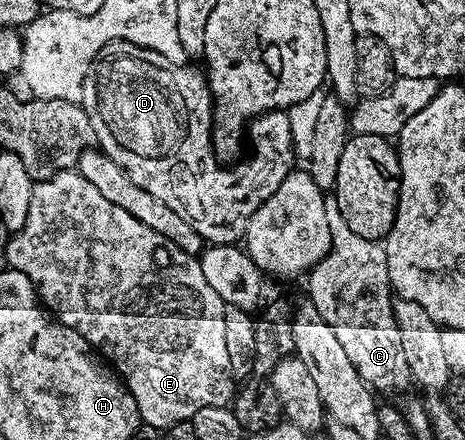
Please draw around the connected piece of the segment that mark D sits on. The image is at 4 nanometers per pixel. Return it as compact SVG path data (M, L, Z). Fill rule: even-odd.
M112 41L100 49L100 54L92 62L79 104L84 106L91 136L100 152L114 159L114 163L118 163L142 191L148 191L154 199L166 203L170 211L178 211L178 215L192 224L205 242L231 245L243 238L254 211L258 211L258 207L266 203L266 199L270 199L294 171L295 165L292 164L297 164L298 158L290 133L290 119L284 111L262 113L252 118L246 129L246 141L252 144L252 154L235 166L236 173L231 173L228 170L231 168L212 150L213 103L208 78L192 65L195 64L175 65L158 55L158 51L138 47L129 41Z

